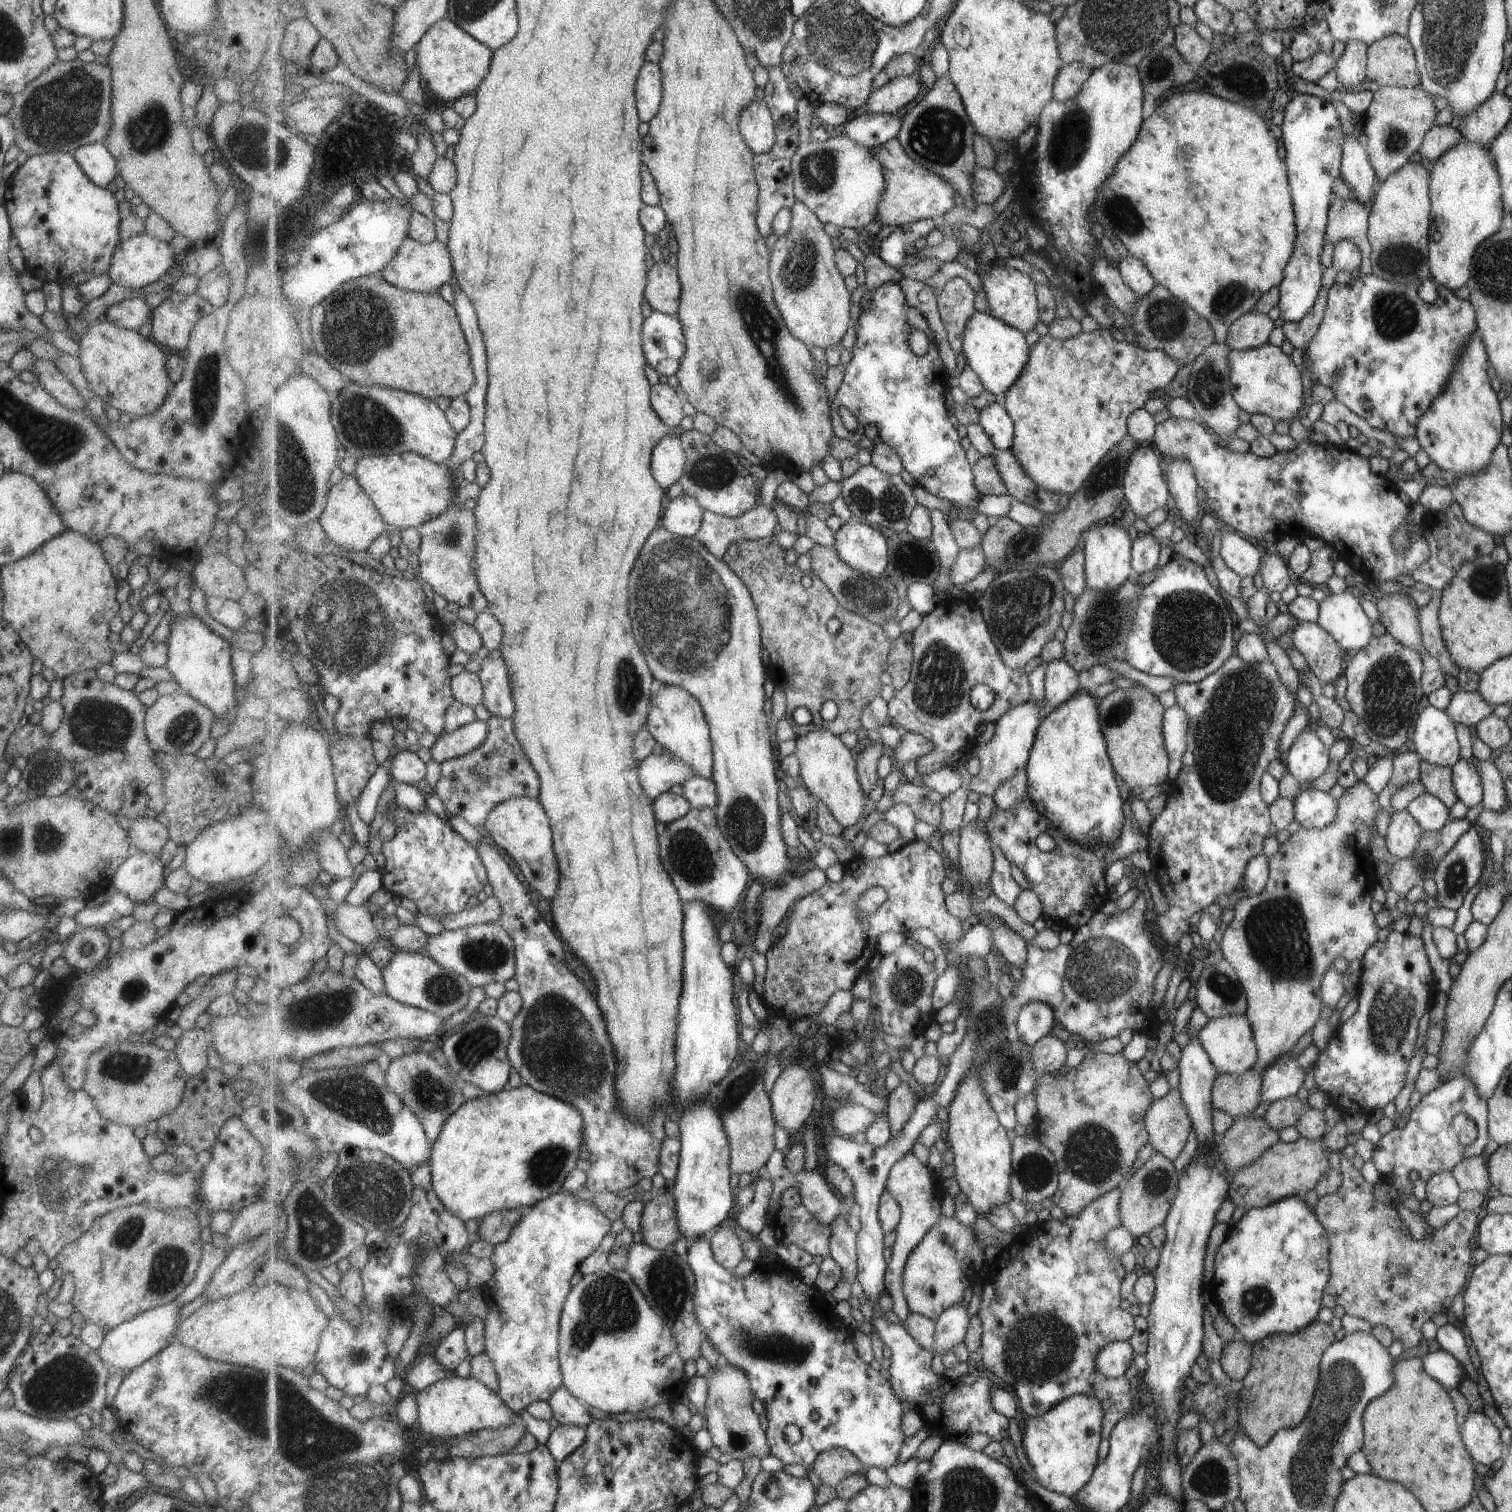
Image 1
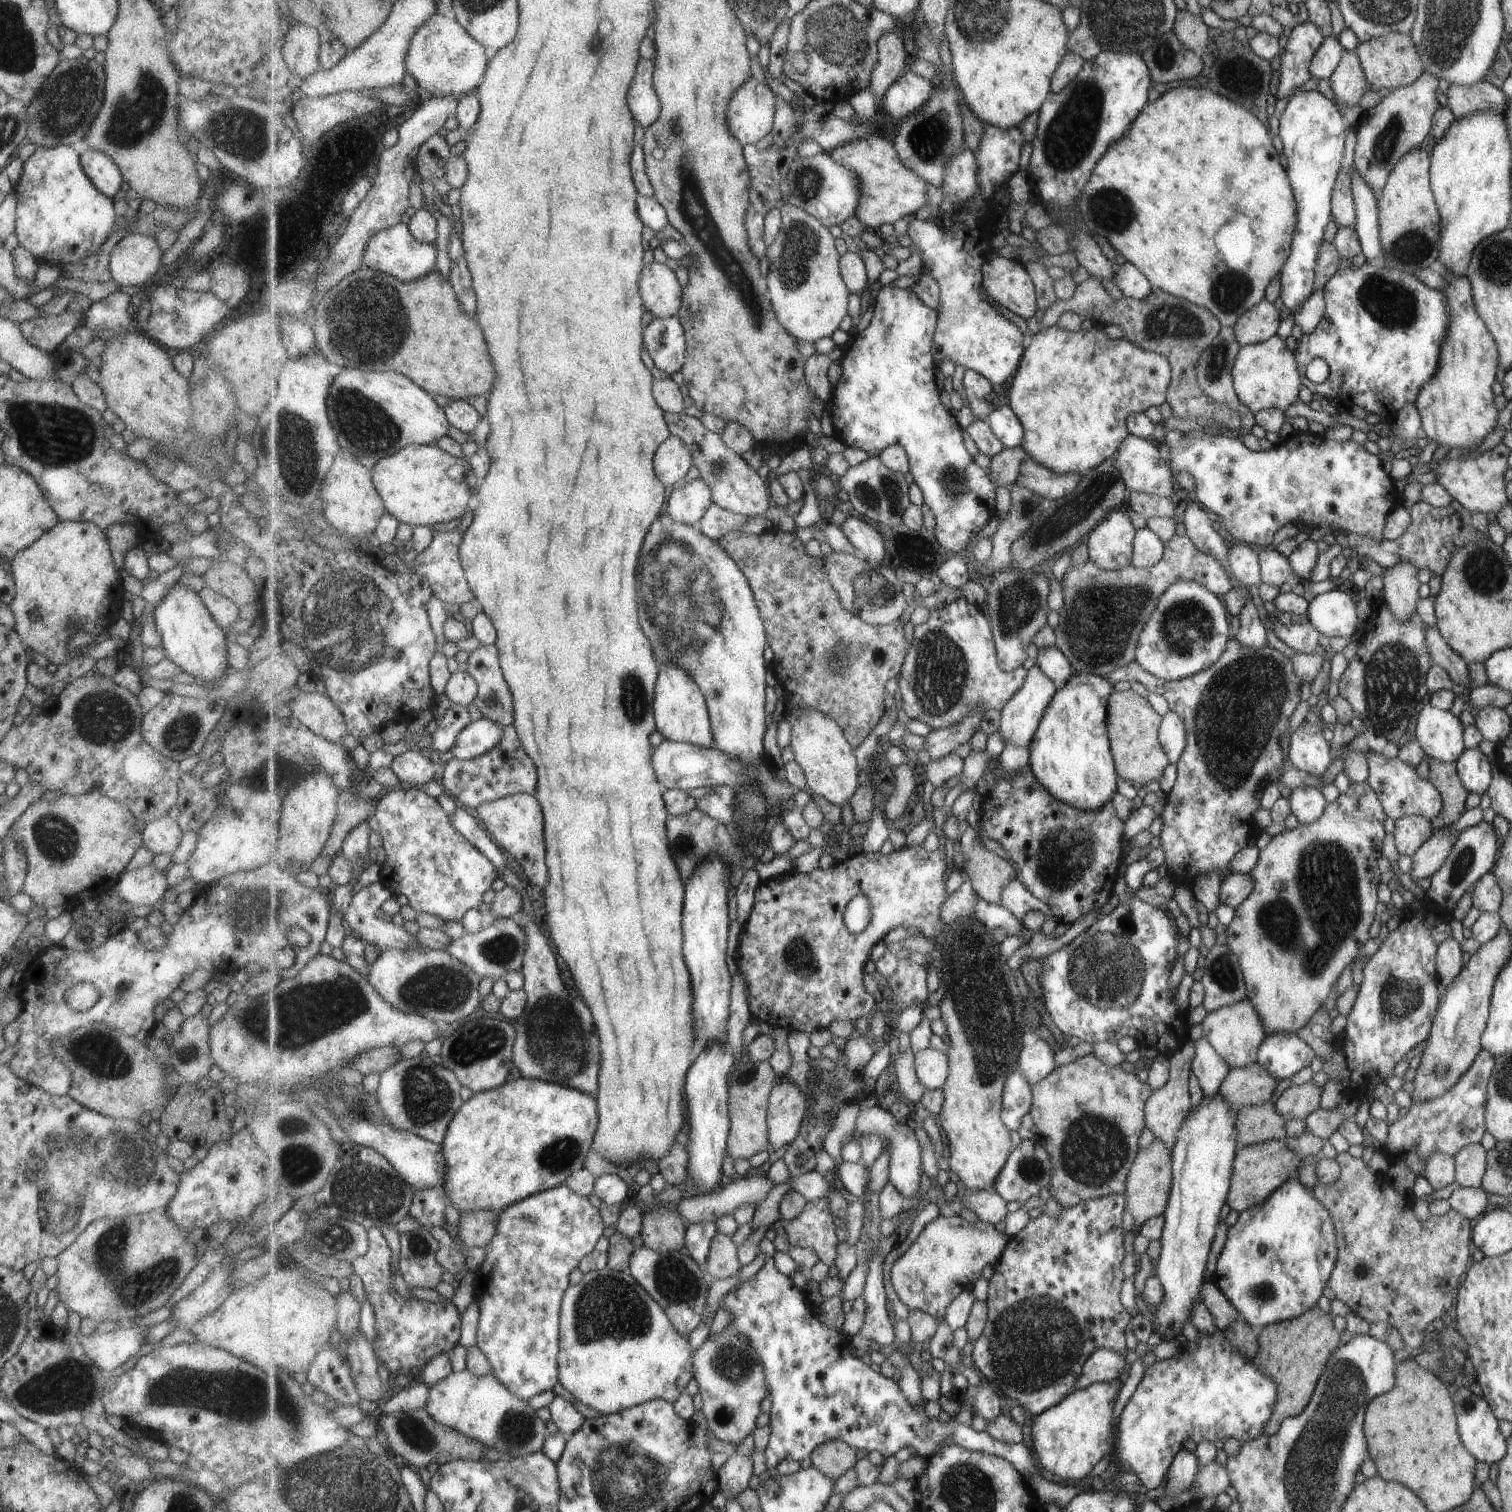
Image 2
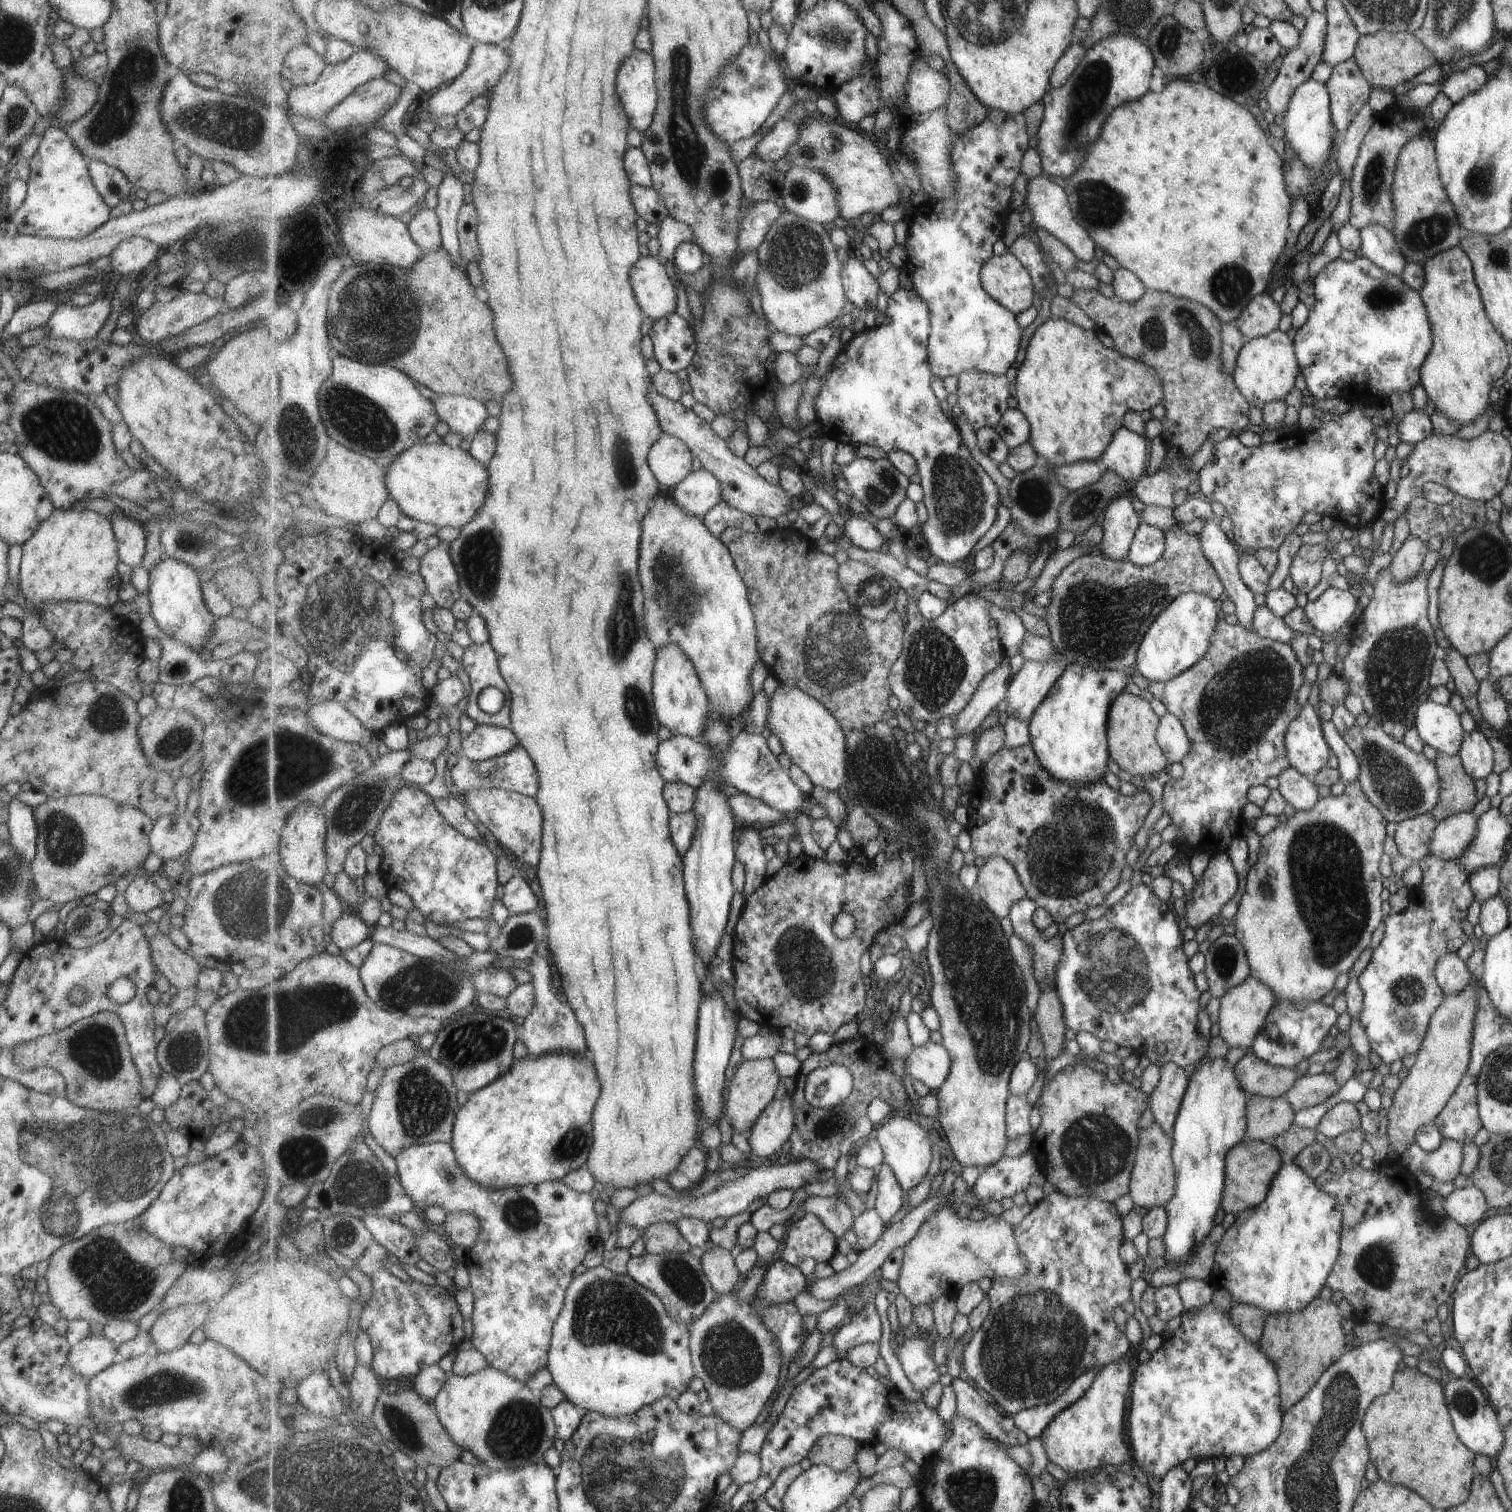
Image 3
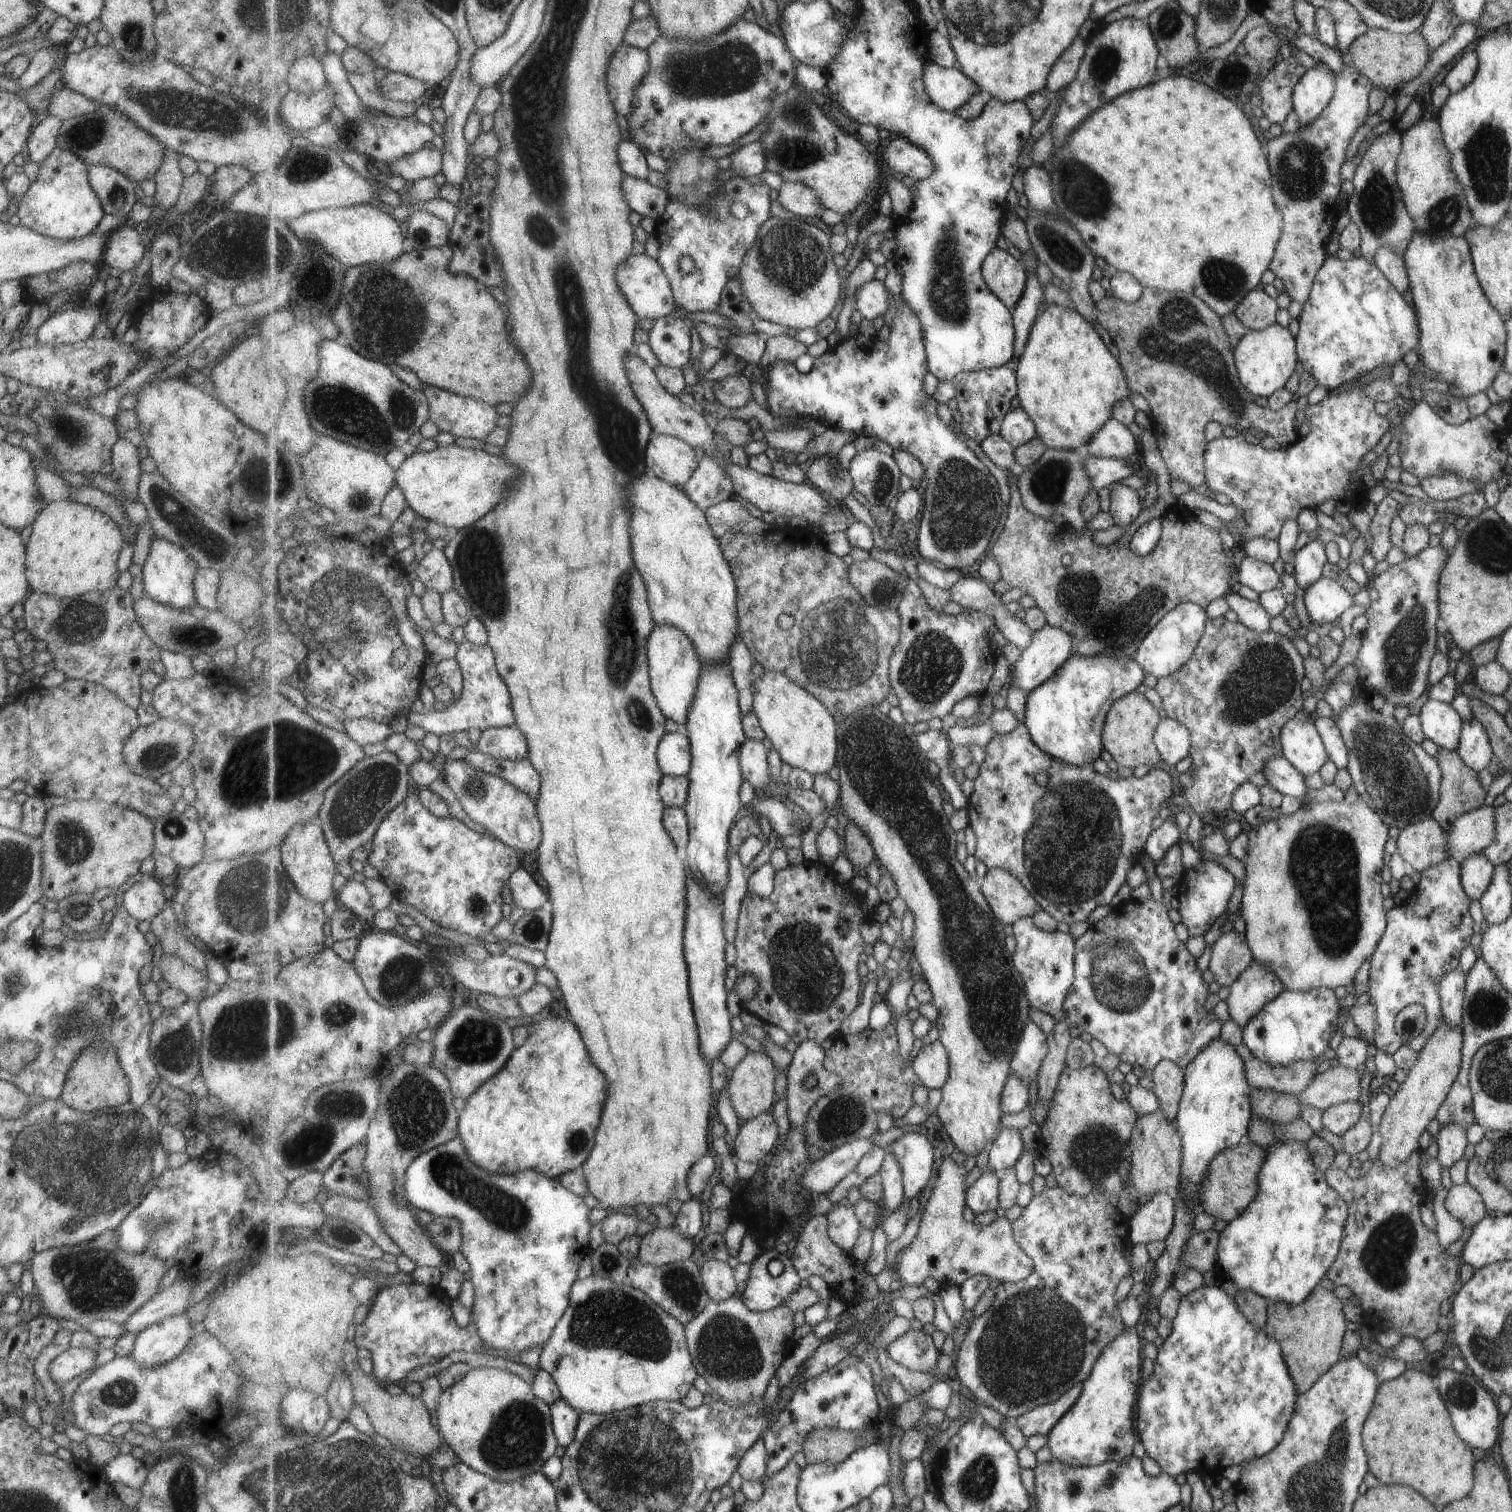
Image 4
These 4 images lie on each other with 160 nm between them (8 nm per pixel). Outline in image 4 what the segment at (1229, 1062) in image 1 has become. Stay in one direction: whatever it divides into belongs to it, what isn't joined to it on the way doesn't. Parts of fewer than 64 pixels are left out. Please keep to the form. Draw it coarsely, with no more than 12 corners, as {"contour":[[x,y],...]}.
{"contour":[[1252,959],[1229,985],[1229,1018],[1243,1028],[1283,982]]}

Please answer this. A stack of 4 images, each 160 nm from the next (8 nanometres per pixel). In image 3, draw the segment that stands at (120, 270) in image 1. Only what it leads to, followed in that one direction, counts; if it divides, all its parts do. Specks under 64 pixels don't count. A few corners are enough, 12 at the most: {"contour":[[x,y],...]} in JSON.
{"contour":[[123,239],[111,251],[110,270],[135,278],[157,260],[156,244]]}

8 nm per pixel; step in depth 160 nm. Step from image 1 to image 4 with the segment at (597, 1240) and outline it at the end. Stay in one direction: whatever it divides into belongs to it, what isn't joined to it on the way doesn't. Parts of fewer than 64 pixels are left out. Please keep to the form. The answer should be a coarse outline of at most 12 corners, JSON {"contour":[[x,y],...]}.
{"contour":[[459,1136],[406,1199],[462,1222],[487,1348],[545,1348],[591,1255],[591,1208]]}

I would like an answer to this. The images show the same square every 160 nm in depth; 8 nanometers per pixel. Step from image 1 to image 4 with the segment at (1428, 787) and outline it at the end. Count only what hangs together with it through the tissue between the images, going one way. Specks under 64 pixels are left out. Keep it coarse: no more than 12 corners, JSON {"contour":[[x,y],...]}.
{"contour":[[1438,748],[1441,793],[1431,817],[1446,829],[1484,804],[1478,771]]}

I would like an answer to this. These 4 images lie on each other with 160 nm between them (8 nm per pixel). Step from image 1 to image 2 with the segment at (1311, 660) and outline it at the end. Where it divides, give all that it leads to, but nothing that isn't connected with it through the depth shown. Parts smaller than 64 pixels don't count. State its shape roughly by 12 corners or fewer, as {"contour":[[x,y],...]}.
{"contour":[[1304,623],[1281,624],[1265,626],[1293,651],[1313,654],[1320,633]]}

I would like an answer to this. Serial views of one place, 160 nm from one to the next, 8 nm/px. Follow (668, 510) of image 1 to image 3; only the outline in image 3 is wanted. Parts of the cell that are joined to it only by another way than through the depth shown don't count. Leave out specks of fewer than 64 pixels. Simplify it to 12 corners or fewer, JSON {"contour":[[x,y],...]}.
{"contour":[[705,468],[670,493],[704,517],[722,498],[721,481]]}

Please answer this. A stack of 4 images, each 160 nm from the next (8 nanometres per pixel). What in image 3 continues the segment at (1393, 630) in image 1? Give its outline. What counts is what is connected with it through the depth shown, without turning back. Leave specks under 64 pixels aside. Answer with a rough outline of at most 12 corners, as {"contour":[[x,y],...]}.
{"contour":[[1411,535],[1388,564],[1396,583],[1420,569],[1428,551],[1424,540]]}

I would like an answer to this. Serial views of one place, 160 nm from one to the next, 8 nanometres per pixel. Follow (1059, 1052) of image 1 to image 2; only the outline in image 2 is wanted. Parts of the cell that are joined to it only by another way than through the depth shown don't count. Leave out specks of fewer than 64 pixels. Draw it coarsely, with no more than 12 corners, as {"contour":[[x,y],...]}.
{"contour":[[1043,1039],[1024,1046],[1018,1061],[1033,1085],[1055,1070],[1057,1050]]}

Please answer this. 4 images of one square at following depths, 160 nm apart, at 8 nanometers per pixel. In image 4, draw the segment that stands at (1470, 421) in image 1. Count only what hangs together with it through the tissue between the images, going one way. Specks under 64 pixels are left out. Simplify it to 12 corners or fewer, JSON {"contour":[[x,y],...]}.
{"contour":[[1463,237],[1402,257],[1426,374],[1485,391],[1506,328]]}

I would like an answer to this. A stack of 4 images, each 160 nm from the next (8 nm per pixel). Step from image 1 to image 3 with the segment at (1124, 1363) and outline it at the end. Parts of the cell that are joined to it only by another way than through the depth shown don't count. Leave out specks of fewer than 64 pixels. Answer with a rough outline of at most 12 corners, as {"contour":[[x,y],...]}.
{"contour":[[1102,1367],[1087,1369],[1052,1403],[1022,1410],[1017,1426],[1040,1437],[1089,1388]]}

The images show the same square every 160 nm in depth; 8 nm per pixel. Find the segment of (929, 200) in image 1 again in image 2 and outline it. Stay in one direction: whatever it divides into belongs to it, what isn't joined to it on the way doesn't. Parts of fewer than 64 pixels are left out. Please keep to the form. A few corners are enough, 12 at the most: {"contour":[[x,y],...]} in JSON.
{"contour":[[887,134],[829,154],[859,174],[856,218],[880,228],[928,203]]}

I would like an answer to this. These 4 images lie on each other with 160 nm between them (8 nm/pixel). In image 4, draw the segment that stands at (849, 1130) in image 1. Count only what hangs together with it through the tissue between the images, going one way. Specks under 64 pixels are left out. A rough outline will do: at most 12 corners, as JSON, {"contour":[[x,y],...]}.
{"contour":[[918,1128],[890,1144],[908,1202],[929,1184],[935,1150]]}

